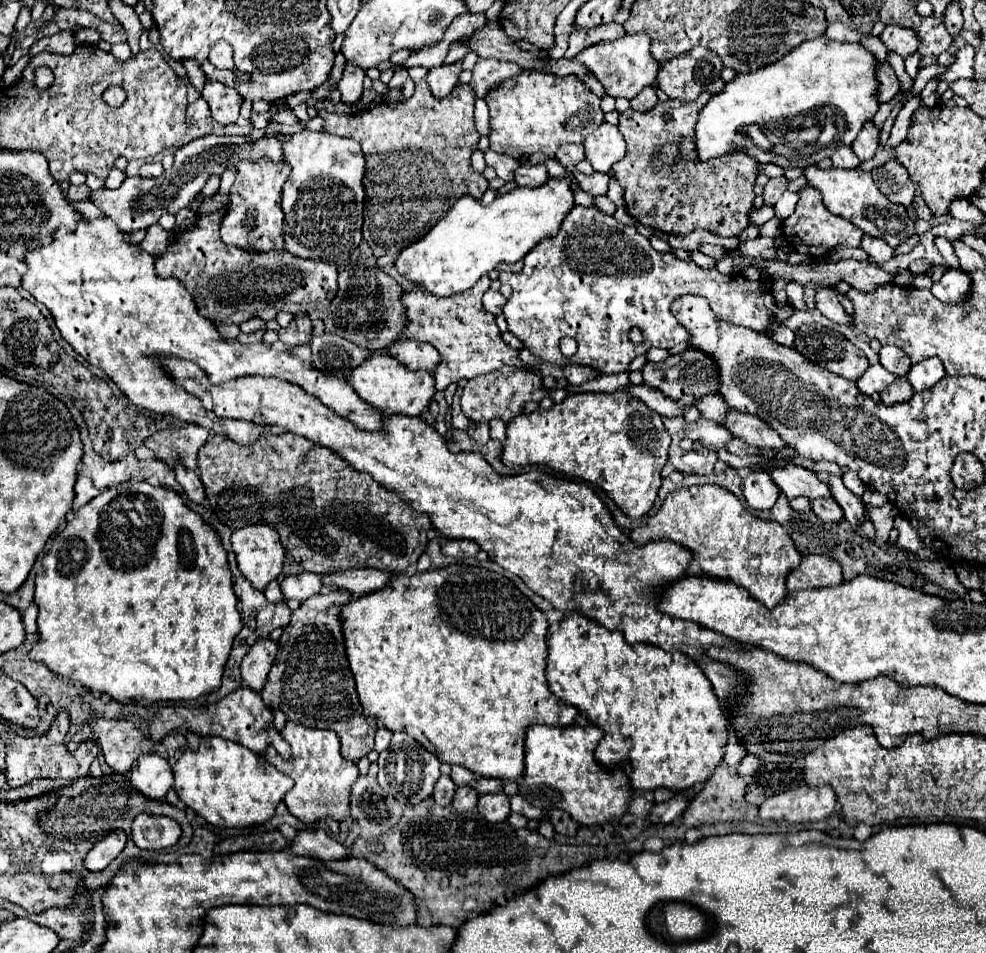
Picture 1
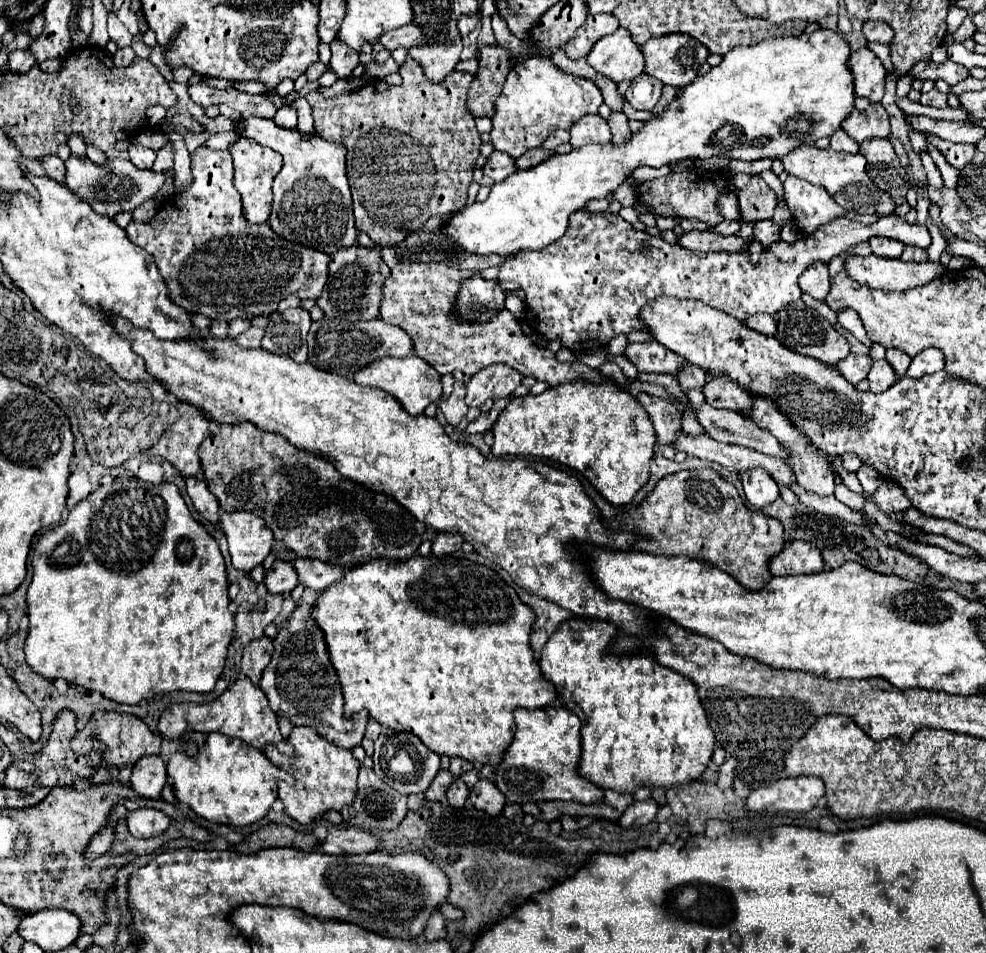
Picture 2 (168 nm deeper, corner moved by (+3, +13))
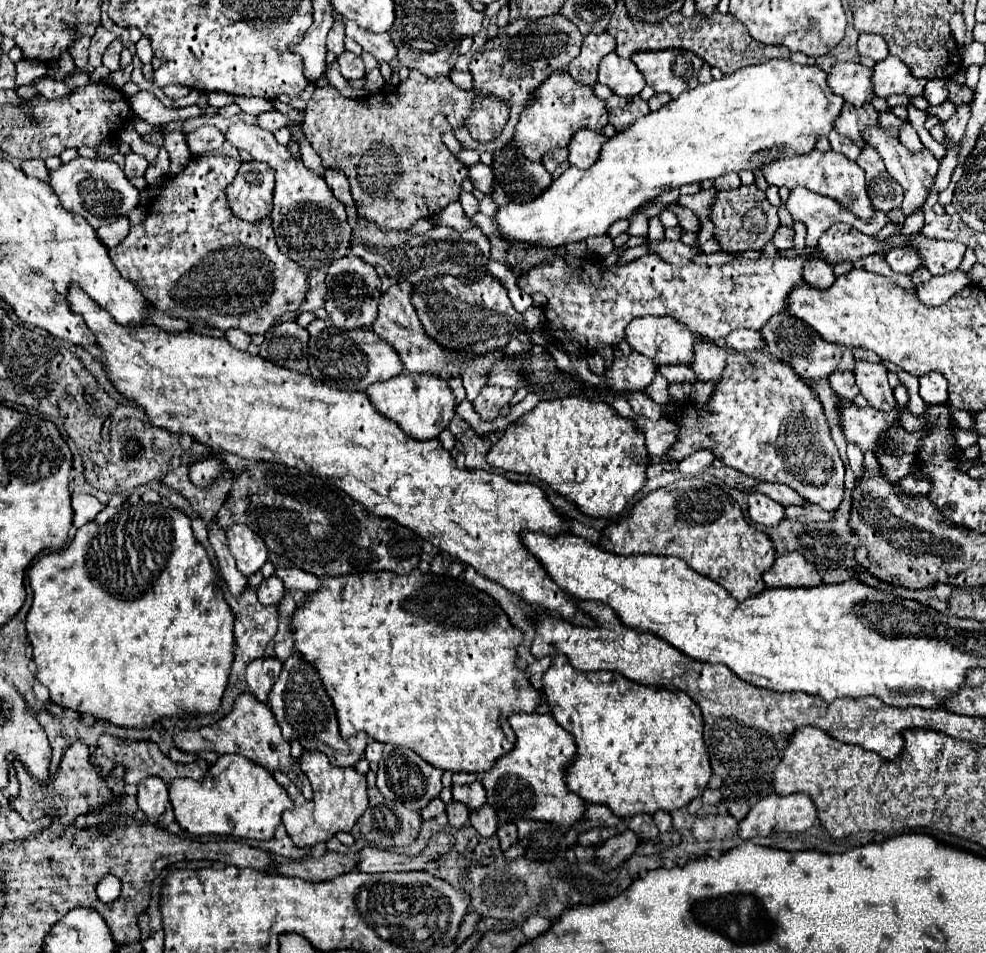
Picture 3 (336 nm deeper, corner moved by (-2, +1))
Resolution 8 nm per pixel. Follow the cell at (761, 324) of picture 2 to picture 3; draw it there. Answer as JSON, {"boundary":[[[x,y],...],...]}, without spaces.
{"boundary":[[[735,329],[725,337],[725,345],[733,351],[757,351],[765,349],[763,337],[759,331],[753,329]]]}

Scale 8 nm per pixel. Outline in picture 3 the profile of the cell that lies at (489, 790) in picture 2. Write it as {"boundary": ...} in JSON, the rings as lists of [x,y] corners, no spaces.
{"boundary":[[[485,803],[483,807],[471,811],[469,823],[471,823],[471,827],[475,827],[477,833],[483,835],[483,837],[493,837],[495,831],[497,831],[497,815],[495,815],[495,811],[493,811],[487,803]]]}

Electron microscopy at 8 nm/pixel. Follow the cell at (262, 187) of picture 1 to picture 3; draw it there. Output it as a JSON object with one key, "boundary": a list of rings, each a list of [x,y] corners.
{"boundary":[[[261,161],[241,163],[237,177],[225,187],[227,205],[245,221],[261,221],[273,209],[275,171]]]}

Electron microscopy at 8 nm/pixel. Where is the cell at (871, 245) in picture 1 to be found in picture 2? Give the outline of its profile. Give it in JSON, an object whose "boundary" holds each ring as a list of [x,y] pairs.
{"boundary":[[[870,237],[868,243],[872,247],[872,253],[876,253],[880,257],[890,257],[890,259],[898,259],[904,249],[904,245],[900,241],[892,241],[888,237]]]}

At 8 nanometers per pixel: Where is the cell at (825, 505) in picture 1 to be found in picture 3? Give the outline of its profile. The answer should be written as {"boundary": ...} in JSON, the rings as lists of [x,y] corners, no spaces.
{"boundary":[[[763,349],[753,353],[731,353],[725,363],[725,373],[721,375],[721,385],[711,393],[705,405],[695,405],[685,401],[675,409],[671,417],[677,425],[677,441],[665,453],[669,463],[681,463],[687,455],[709,449],[723,465],[733,467],[757,481],[771,481],[789,485],[809,503],[817,503],[827,511],[835,511],[843,501],[843,461],[839,457],[837,445],[831,439],[827,417],[823,413],[821,401],[815,397],[811,385],[807,385],[797,373],[785,365],[785,361],[777,361],[769,357]]]}

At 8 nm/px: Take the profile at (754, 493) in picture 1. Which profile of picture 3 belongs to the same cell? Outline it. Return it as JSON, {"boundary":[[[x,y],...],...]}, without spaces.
{"boundary":[[[749,493],[749,517],[751,521],[765,525],[765,527],[775,527],[783,519],[783,505],[777,505],[769,497],[761,493]]]}

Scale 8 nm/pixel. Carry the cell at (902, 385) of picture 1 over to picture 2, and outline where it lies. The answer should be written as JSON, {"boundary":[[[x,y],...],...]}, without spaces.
{"boundary":[[[878,359],[872,363],[872,369],[868,373],[868,381],[870,381],[870,391],[882,393],[896,383],[896,373],[886,359]]]}

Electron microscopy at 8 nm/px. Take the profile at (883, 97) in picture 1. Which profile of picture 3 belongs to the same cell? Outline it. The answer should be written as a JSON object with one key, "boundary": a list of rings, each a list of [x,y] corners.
{"boundary":[[[851,61],[837,63],[827,73],[829,89],[839,97],[843,97],[847,103],[857,107],[867,103],[869,95],[873,95],[871,77],[873,77],[873,69]]]}

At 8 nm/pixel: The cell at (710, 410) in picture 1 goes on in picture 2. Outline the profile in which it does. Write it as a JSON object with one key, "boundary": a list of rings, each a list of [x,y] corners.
{"boundary":[[[684,365],[684,369],[678,373],[678,383],[680,383],[680,389],[682,391],[690,391],[690,389],[698,389],[702,391],[704,385],[706,385],[708,377],[706,377],[706,371],[700,369],[698,365]]]}

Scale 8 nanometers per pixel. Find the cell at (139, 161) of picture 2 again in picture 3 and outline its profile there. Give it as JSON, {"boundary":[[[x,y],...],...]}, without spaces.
{"boundary":[[[127,153],[125,155],[125,175],[131,179],[131,177],[143,177],[145,169],[147,169],[147,159],[137,155],[137,153]]]}

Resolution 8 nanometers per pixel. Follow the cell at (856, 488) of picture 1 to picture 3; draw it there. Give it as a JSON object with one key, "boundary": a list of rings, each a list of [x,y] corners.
{"boundary":[[[855,443],[847,445],[847,459],[849,459],[849,465],[851,465],[855,477],[859,477],[863,473],[861,471],[863,469],[863,451]]]}

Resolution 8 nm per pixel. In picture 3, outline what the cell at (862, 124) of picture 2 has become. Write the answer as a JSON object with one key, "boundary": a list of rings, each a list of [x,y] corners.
{"boundary":[[[845,103],[833,125],[841,135],[847,135],[863,149],[865,141],[861,139],[861,131],[869,125],[875,125],[875,123],[877,123],[877,111],[871,103],[865,103],[863,107],[855,107],[855,105]]]}

